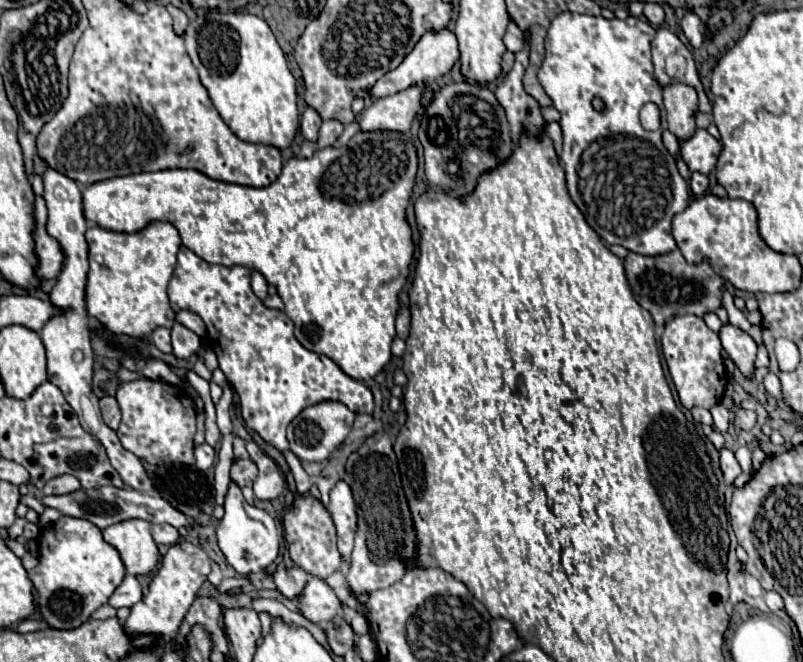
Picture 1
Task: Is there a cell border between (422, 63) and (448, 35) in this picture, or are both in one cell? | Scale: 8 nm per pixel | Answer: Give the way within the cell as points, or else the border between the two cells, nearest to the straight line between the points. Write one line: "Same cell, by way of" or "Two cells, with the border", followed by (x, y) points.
Same cell, by way of (434, 49)

